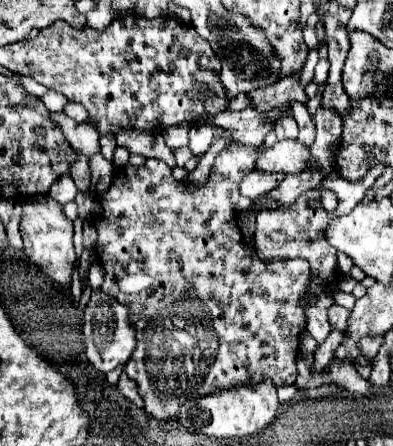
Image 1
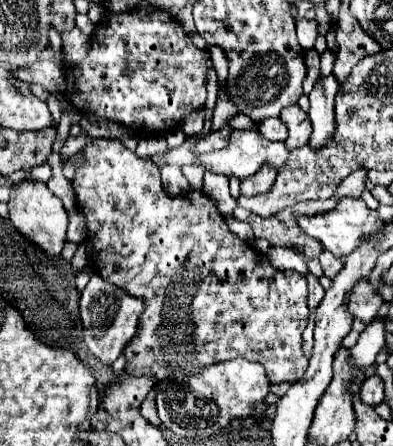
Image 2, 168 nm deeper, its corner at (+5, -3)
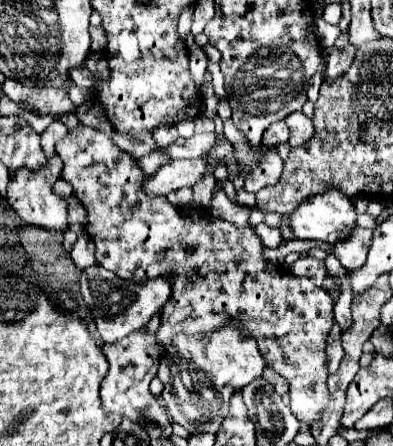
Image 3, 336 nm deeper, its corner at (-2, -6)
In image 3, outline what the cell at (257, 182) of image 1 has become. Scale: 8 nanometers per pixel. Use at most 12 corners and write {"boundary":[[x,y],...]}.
{"boundary":[[267,148],[247,176],[245,190],[259,192],[279,182],[283,160]]}

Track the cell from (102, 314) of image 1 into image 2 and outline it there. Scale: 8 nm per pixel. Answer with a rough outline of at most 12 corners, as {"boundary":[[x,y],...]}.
{"boundary":[[100,275],[80,297],[84,341],[112,365],[134,337],[144,299]]}

